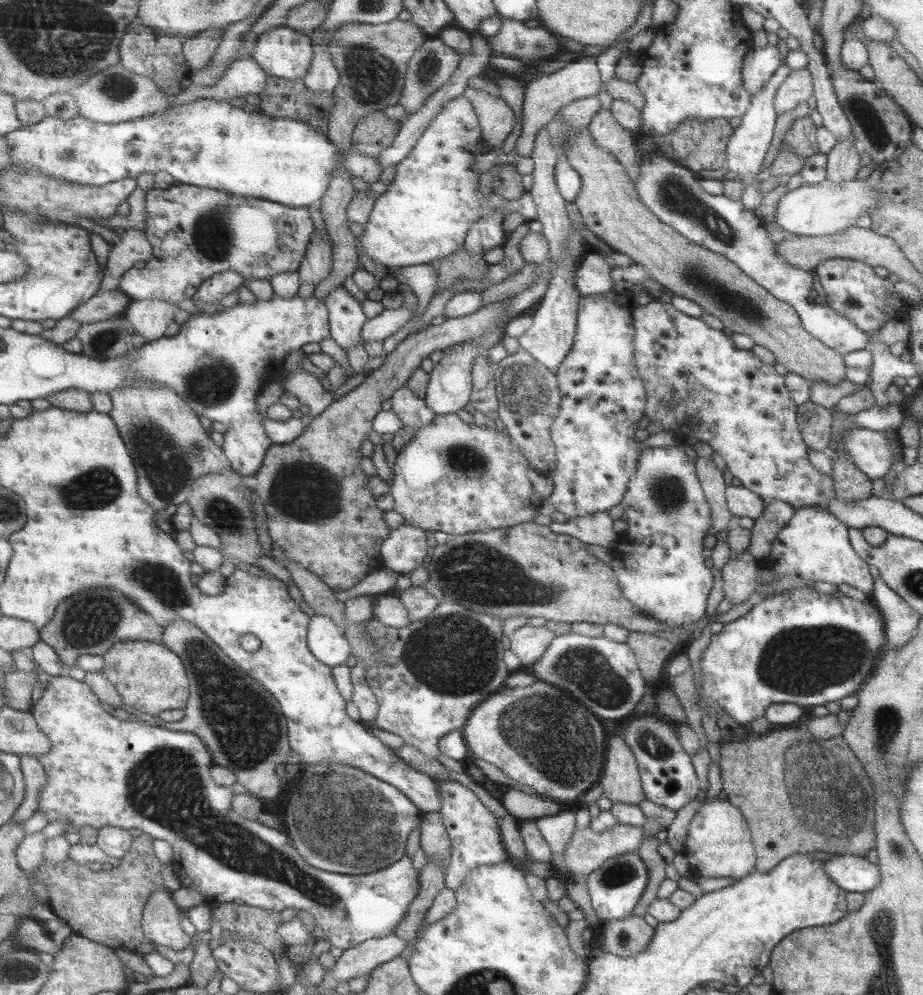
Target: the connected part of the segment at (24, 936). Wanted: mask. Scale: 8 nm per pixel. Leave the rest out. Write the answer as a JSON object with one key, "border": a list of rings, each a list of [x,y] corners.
{"border":[[[22,917],[19,930],[15,932],[14,943],[21,943],[27,949],[35,950],[36,952],[47,952],[52,956],[56,956],[63,945],[57,946],[53,941],[52,934],[47,935],[47,930],[37,922],[36,917]]]}

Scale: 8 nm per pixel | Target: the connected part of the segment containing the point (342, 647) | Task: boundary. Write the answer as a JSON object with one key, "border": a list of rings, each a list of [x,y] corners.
{"border":[[[312,614],[308,642],[311,652],[329,666],[341,666],[352,655],[352,646],[342,628],[328,616]]]}

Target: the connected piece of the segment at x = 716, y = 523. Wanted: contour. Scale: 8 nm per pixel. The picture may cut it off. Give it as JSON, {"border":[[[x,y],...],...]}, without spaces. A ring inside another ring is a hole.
{"border":[[[698,455],[694,461],[694,469],[700,488],[711,509],[712,526],[710,531],[718,536],[723,529],[729,530],[727,522],[732,516],[726,507],[726,498],[724,497],[725,480],[723,480],[722,472],[710,458]]]}

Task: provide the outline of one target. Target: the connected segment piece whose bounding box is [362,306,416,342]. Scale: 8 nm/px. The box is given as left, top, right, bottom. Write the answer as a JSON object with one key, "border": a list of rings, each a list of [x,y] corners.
{"border":[[[399,307],[398,309],[385,309],[376,317],[370,318],[365,326],[362,328],[362,338],[365,341],[385,341],[389,336],[393,336],[395,332],[399,332],[399,328],[403,328],[413,312],[414,309],[405,309]]]}

